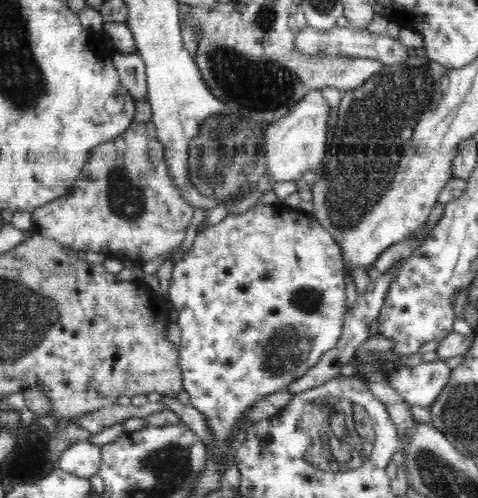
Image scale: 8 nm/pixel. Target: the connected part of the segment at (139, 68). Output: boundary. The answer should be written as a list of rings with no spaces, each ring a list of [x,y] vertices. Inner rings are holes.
[[[116,50],[111,57],[124,88],[134,100],[147,98],[147,80],[144,59],[139,53],[122,53]]]

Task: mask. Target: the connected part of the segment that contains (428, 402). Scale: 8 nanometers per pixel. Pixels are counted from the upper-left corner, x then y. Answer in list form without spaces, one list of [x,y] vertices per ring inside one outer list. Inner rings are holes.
[[[438,359],[416,366],[400,366],[388,372],[386,379],[406,403],[430,410],[442,388],[448,384],[450,375],[446,361]]]

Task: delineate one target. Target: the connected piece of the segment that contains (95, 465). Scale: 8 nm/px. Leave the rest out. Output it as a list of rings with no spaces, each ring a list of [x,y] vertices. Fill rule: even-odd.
[[[78,440],[60,454],[57,467],[89,480],[92,475],[97,474],[101,464],[101,447],[90,440]]]

